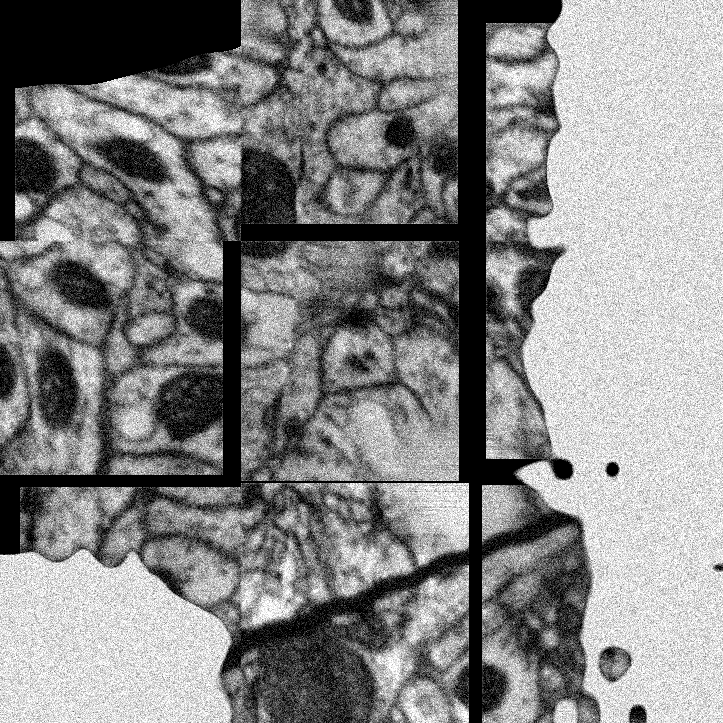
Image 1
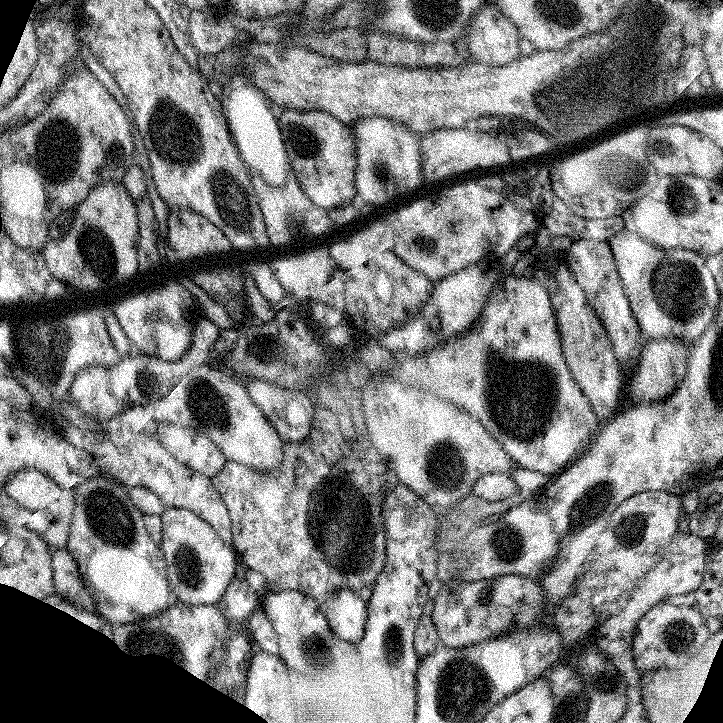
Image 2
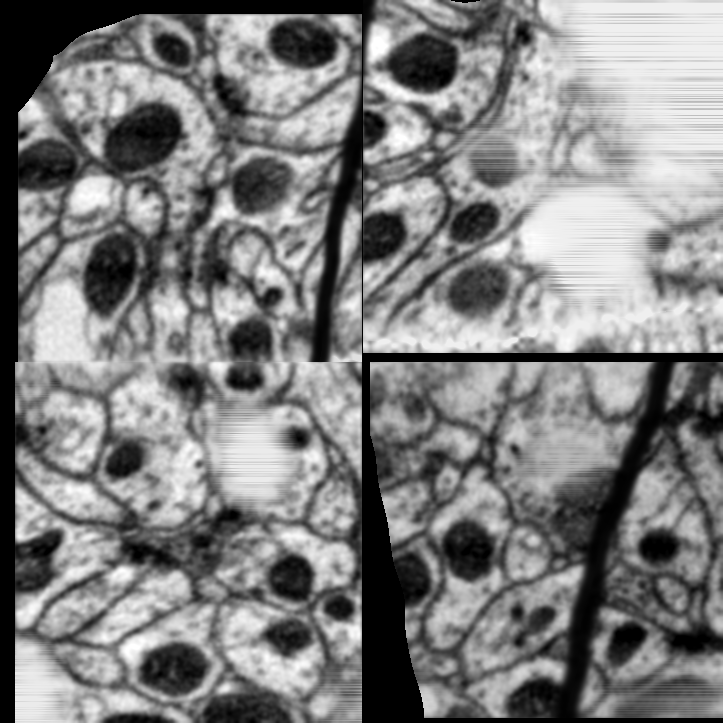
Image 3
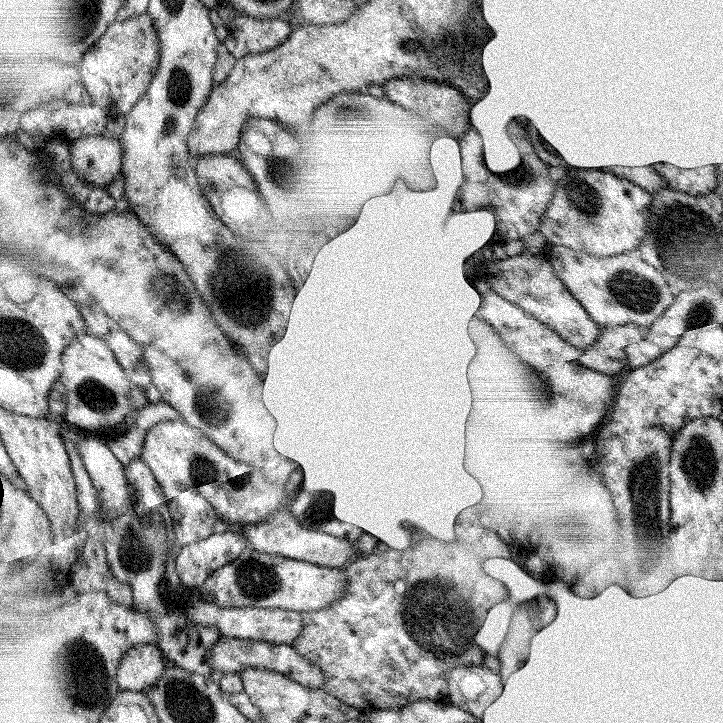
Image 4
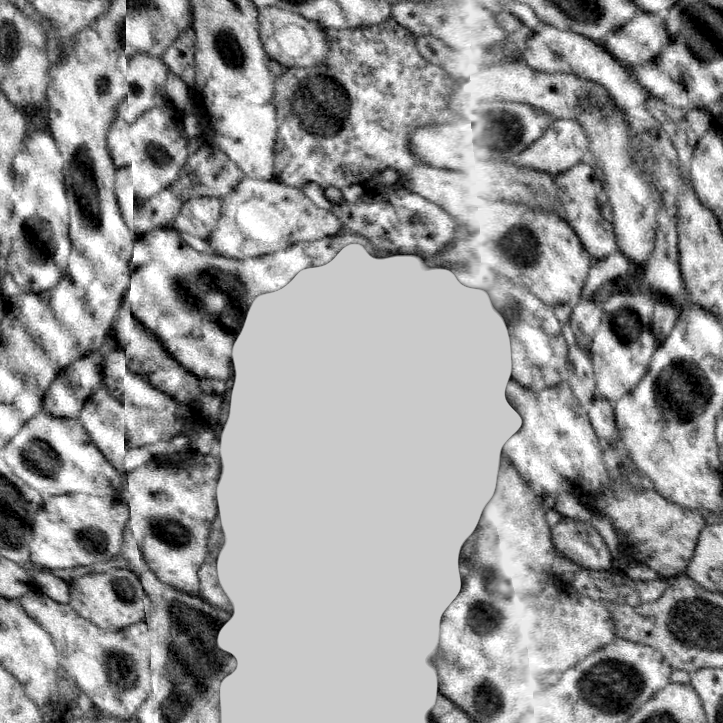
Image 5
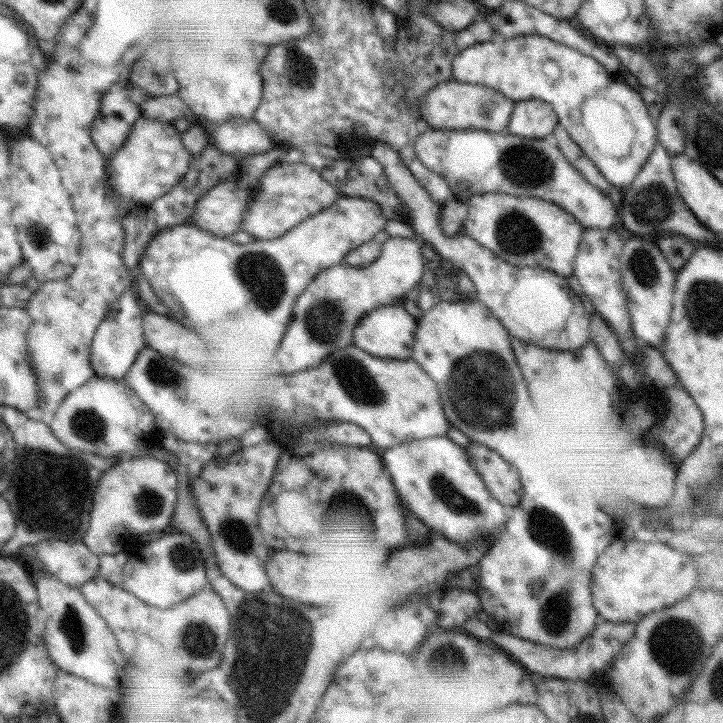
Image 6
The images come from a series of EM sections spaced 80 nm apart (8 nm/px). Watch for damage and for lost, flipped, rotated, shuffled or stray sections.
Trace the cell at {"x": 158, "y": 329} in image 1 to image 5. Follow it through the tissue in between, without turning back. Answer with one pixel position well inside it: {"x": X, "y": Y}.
{"x": 198, "y": 217}

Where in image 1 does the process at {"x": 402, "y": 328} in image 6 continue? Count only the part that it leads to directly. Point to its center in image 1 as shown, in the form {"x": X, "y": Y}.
{"x": 359, "y": 355}

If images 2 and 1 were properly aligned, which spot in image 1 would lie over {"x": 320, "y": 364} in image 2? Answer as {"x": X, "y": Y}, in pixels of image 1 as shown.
{"x": 360, "y": 268}

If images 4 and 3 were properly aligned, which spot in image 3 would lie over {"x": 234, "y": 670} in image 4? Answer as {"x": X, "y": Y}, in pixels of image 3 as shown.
{"x": 154, "y": 332}

